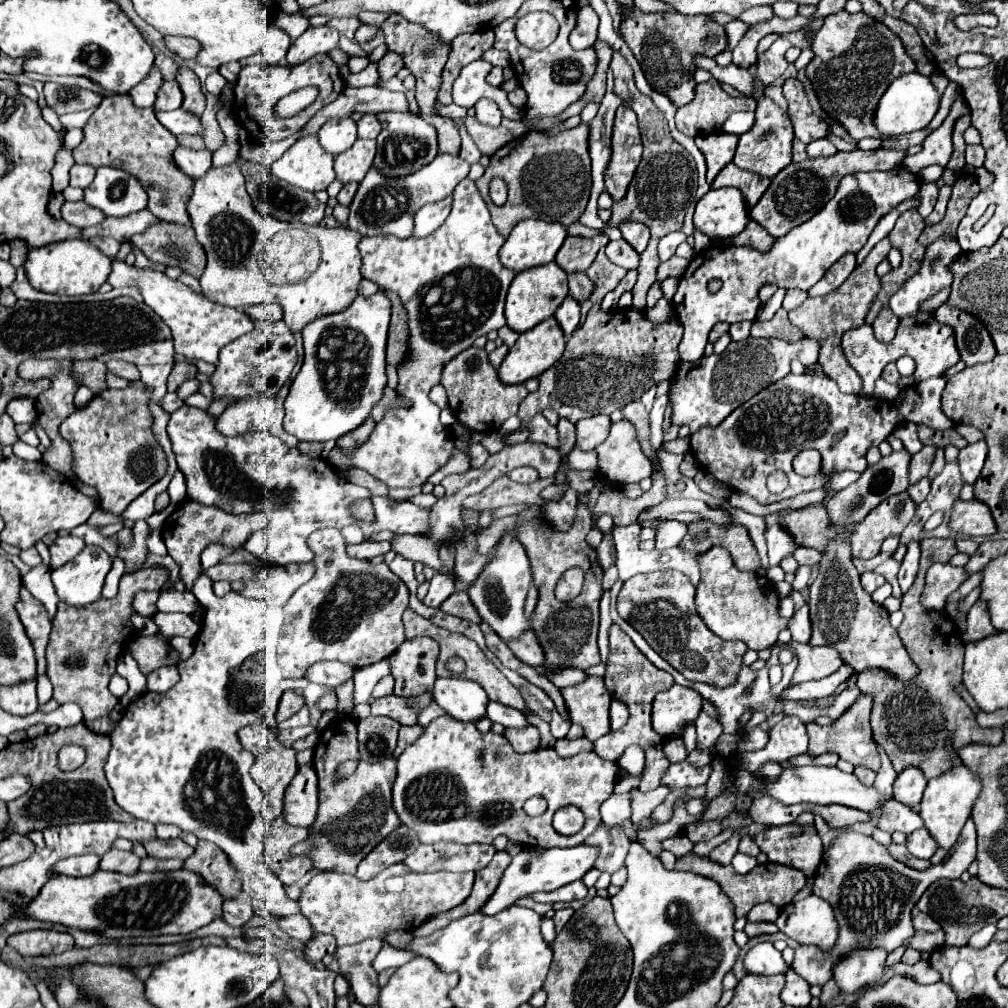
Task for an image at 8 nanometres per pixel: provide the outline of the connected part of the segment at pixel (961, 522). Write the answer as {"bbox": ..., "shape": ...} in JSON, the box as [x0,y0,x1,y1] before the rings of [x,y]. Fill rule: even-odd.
{"bbox":[948,499,996,537],"shape":[[[978,499],[956,501],[952,505],[948,527],[954,533],[966,535],[966,537],[996,533],[996,523],[994,523],[994,517],[992,517],[988,505],[984,505]]]}

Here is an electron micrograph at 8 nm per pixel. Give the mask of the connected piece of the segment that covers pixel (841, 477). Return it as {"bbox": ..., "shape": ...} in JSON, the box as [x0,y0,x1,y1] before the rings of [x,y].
{"bbox":[824,471,860,493],"shape":[[[840,471],[840,473],[834,473],[826,479],[824,487],[828,489],[828,493],[838,493],[840,489],[848,487],[850,483],[854,483],[860,475],[858,473],[852,473],[852,471]]]}

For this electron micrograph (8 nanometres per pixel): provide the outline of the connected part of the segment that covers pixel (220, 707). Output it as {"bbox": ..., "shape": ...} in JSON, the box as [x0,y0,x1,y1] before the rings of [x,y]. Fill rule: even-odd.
{"bbox":[106,573,300,885],"shape":[[[204,573],[198,577],[192,593],[204,609],[202,629],[194,639],[194,653],[180,663],[180,681],[174,689],[162,695],[144,693],[144,697],[138,697],[126,707],[118,727],[110,735],[112,749],[106,761],[106,779],[114,791],[116,803],[134,819],[150,821],[154,825],[178,825],[198,839],[216,843],[228,855],[240,879],[250,885],[258,867],[266,869],[262,857],[266,825],[260,813],[264,795],[248,773],[254,757],[240,745],[238,729],[256,723],[262,713],[274,715],[282,693],[286,689],[298,689],[300,683],[284,679],[276,663],[276,645],[286,621],[284,605],[248,599],[234,591],[218,597],[212,591],[212,581],[204,577]]]}

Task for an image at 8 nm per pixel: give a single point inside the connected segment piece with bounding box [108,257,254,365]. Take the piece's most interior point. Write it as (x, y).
(200, 328)

